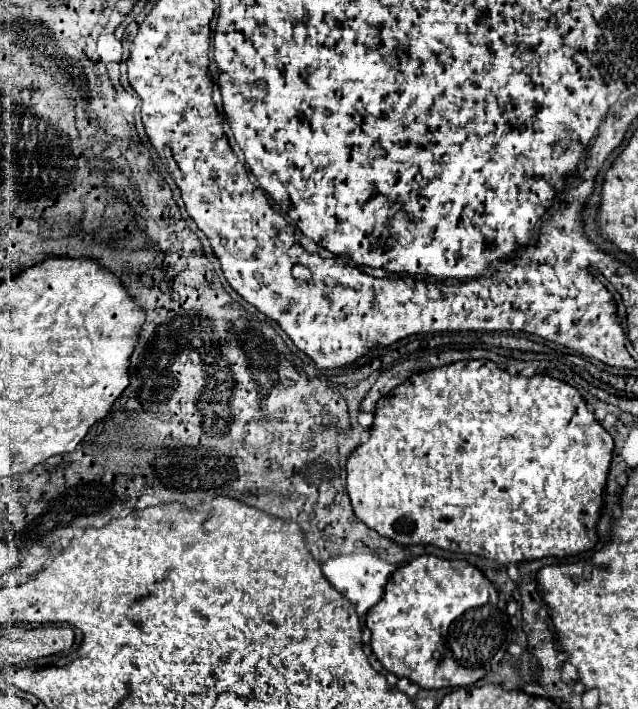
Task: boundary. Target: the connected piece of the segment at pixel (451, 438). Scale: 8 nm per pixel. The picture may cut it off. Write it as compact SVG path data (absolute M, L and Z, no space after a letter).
M462 360L450 366L426 370L410 376L402 386L396 386L386 398L378 400L374 410L374 422L370 426L370 438L354 448L346 462L346 484L352 500L354 514L380 536L388 536L396 544L432 544L456 554L478 554L490 558L502 566L518 564L524 560L536 560L544 556L574 556L592 550L598 542L596 520L602 508L602 492L606 488L606 476L612 462L612 436L596 422L588 412L584 398L576 388L550 376L510 376L490 360Z

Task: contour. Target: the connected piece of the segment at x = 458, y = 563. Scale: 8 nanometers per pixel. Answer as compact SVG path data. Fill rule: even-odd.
M424 554L400 566L390 576L382 600L368 610L366 626L372 632L372 652L388 672L398 678L408 678L420 688L438 690L444 686L472 686L502 660L512 634L504 610L506 602L500 600L492 582L476 566L466 560L442 560ZM436 652L440 658L434 656Z

